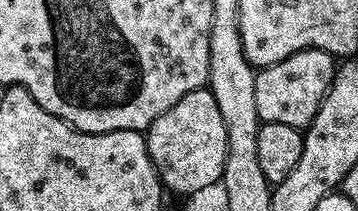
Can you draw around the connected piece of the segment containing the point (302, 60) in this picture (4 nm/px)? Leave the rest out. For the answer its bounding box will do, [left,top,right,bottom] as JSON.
[254,49,337,131]

